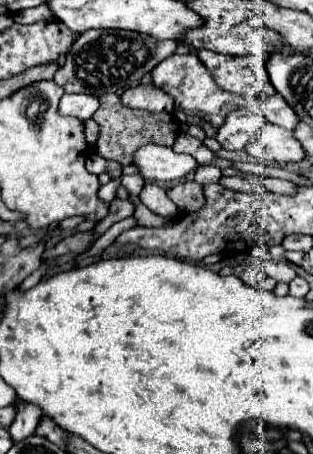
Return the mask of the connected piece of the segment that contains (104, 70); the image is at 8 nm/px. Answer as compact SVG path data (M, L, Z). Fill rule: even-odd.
M92 29L80 33L78 43L66 55L66 63L56 71L54 83L58 83L66 93L116 93L130 83L140 81L146 73L150 73L160 61L170 57L178 47L176 39L158 41L152 35L124 31L124 29Z

